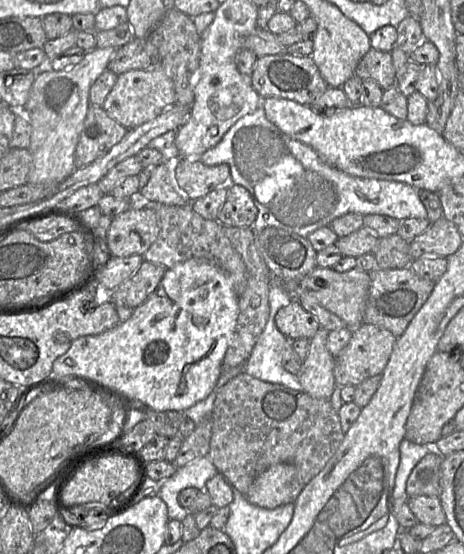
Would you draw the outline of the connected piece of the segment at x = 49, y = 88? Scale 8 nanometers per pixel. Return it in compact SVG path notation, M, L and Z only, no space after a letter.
M94 48L78 64L62 71L47 71L37 75L22 110L31 125L29 152L33 166L28 184L59 184L75 170L75 150L90 107L90 88L108 69L117 49Z

